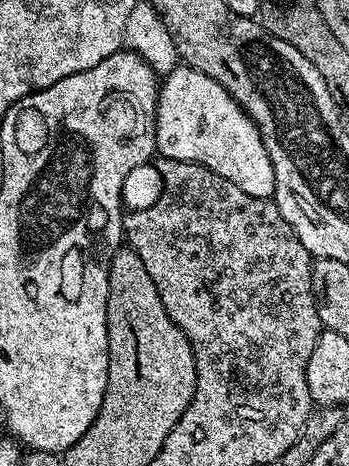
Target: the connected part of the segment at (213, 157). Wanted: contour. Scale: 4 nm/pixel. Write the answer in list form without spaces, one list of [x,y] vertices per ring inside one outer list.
[[[177,66],[166,73],[159,85],[159,100],[155,103],[155,151],[165,160],[184,160],[205,166],[213,170],[213,174],[229,178],[233,186],[241,186],[241,190],[245,190],[245,194],[253,194],[253,198],[270,200],[274,197],[273,162],[269,162],[269,150],[265,150],[265,142],[257,126],[221,85],[196,68]]]

